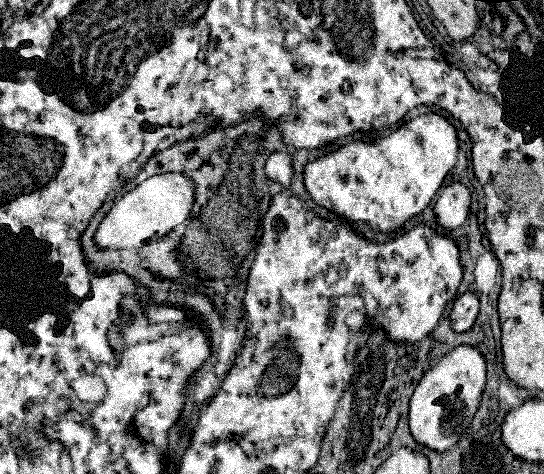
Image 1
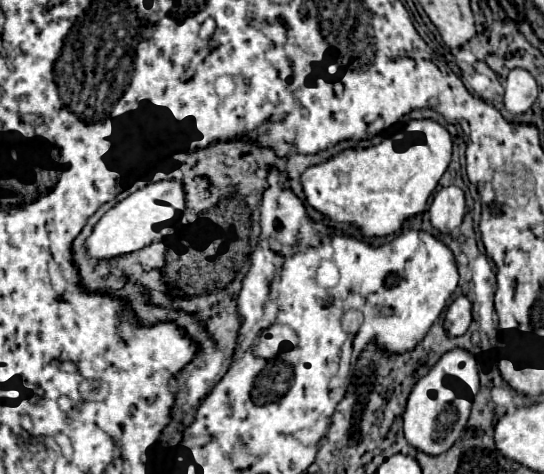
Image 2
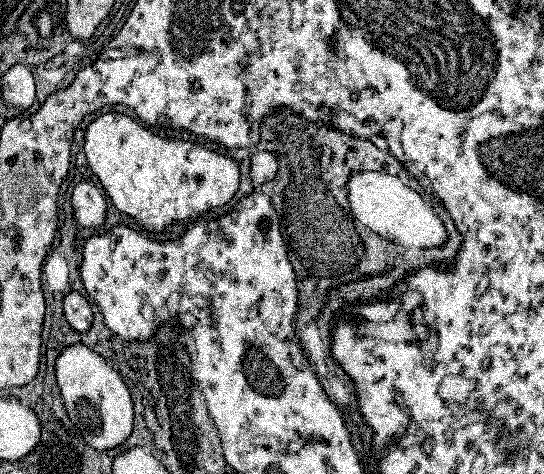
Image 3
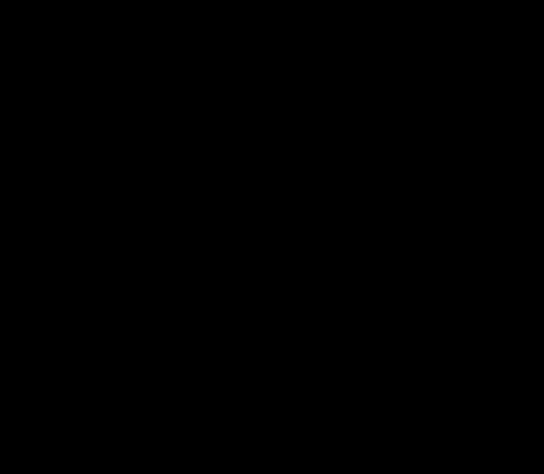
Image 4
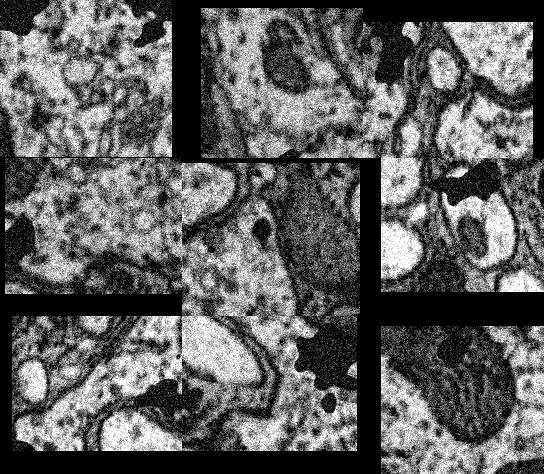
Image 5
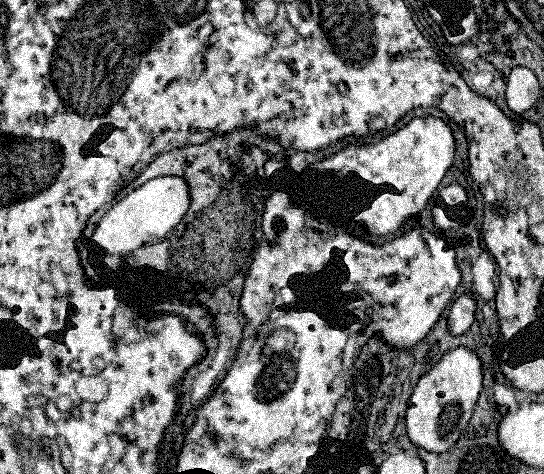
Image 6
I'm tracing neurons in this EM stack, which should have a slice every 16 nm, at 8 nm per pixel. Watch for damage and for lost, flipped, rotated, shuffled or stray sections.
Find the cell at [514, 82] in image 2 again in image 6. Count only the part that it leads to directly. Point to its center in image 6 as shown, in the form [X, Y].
[524, 89]

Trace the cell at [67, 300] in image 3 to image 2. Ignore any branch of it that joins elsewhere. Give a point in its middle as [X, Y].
[458, 319]

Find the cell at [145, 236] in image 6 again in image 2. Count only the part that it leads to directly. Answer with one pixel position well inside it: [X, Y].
[142, 219]

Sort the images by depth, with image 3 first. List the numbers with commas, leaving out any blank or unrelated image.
3, 1, 5, 6, 2

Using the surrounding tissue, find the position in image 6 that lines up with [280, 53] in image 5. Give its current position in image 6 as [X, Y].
[282, 362]

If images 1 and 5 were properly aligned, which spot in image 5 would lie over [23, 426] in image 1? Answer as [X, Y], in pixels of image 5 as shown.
[147, 109]

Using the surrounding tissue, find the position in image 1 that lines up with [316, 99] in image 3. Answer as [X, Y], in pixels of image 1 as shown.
[227, 99]

